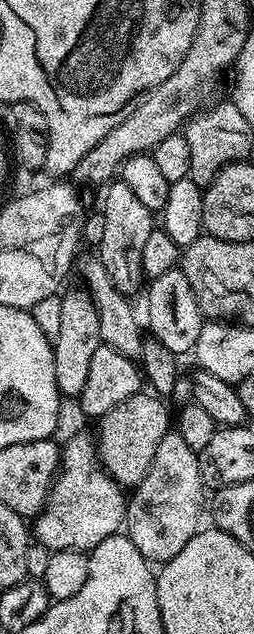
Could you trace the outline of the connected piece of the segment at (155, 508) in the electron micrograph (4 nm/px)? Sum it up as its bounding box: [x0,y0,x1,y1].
[126,429,206,563]

